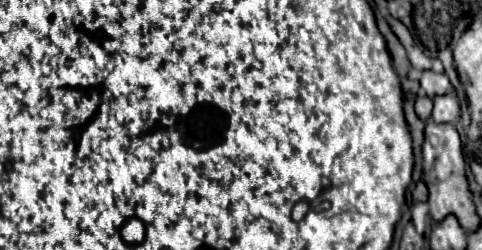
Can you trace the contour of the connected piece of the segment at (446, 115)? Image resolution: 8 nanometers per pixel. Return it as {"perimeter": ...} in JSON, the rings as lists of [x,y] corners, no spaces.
{"perimeter":[[[442,94],[442,96],[434,98],[434,110],[432,110],[432,120],[434,122],[454,124],[458,118],[460,118],[460,106],[458,106],[458,100],[454,96]]]}

